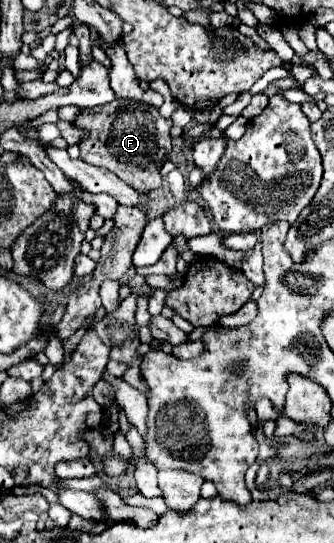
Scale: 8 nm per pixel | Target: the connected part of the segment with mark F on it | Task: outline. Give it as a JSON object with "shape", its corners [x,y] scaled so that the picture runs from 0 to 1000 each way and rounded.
{"shape":[[[347,180],[335,192],[240,203],[228,228],[263,239],[263,250],[246,254],[234,265],[240,291],[251,298],[299,309],[323,309],[413,354],[449,354],[485,343],[479,309],[503,291],[503,280],[515,276],[509,265],[515,221],[485,217],[467,199],[401,184]]]}

